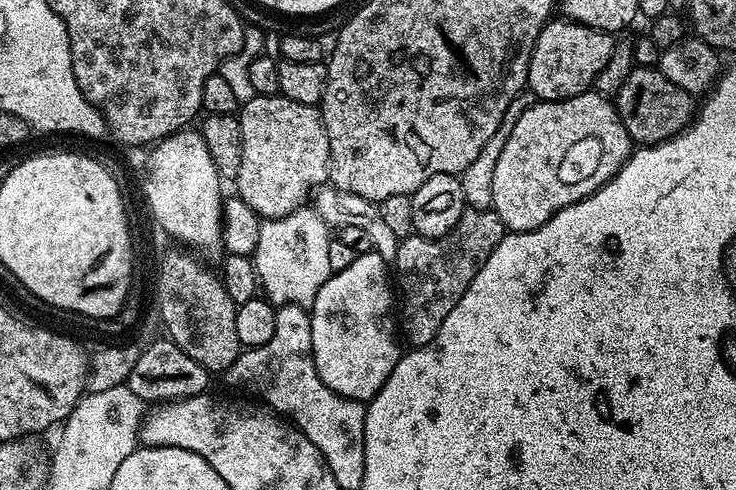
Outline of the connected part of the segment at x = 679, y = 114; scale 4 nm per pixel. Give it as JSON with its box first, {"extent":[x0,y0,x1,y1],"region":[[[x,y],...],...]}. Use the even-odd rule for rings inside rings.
{"extent":[614,67,696,146],"region":[[[633,67],[614,97],[616,113],[627,134],[640,146],[651,146],[668,140],[689,126],[695,117],[696,102],[688,91],[674,85],[657,67]]]}

